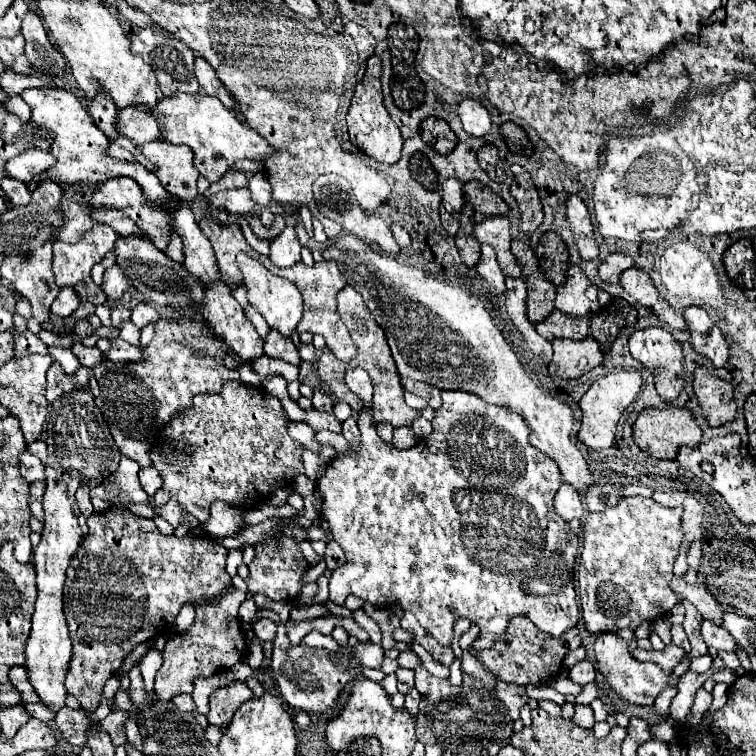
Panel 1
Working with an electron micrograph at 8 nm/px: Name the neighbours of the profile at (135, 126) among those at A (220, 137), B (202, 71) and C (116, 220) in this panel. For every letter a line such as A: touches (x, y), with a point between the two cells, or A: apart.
A: touches (156, 122)
B: apart
C: apart

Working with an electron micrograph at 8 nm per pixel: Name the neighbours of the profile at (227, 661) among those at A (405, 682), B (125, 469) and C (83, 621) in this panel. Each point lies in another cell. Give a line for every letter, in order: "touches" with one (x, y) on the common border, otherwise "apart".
A: apart
B: apart
C: touches (213, 601)

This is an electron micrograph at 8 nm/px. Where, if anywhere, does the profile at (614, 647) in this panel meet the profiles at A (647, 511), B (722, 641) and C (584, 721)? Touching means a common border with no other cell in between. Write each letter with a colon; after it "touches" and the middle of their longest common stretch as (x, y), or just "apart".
A: touches (605, 632)
B: apart
C: apart

